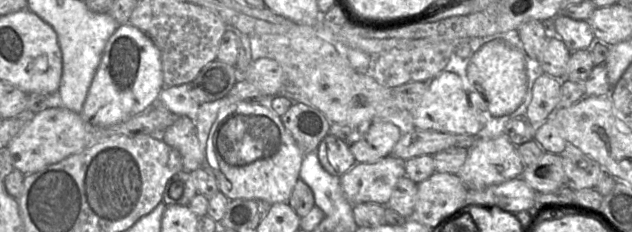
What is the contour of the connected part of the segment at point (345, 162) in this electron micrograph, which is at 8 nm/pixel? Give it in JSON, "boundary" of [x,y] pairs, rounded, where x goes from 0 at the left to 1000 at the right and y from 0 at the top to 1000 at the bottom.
{"boundary":[[[517,578],[506,612],[502,672],[509,720],[536,767],[563,707],[554,625],[524,578]]]}

